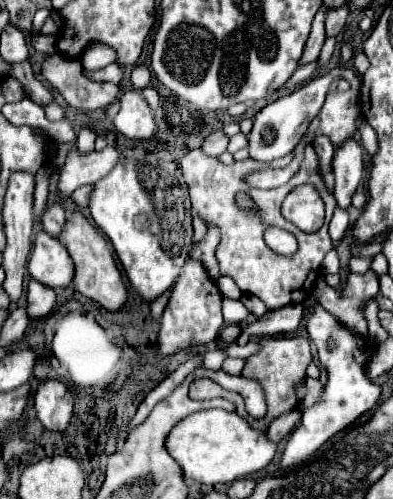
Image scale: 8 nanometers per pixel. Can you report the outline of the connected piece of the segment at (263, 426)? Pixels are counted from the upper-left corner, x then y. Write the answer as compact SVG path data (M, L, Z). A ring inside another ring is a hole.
M295 336L292 338L265 338L259 340L259 352L255 352L253 356L247 358L245 368L241 370L241 376L245 378L253 378L261 384L265 400L267 400L267 416L263 420L253 420L255 428L259 430L267 430L267 426L281 414L293 410L299 406L299 398L297 398L297 384L305 378L305 370L311 364L313 356L311 356L311 346L309 340L303 336Z

